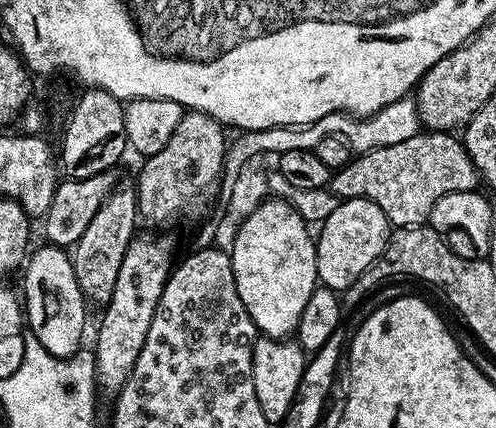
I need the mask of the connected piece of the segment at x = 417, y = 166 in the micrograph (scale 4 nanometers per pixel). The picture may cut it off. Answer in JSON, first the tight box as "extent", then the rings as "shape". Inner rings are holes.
{"extent":[328,130,480,227],"shape":[[[419,130],[417,135],[400,141],[397,145],[384,145],[384,149],[372,149],[355,154],[348,163],[330,176],[328,190],[339,201],[343,199],[367,199],[372,205],[384,209],[384,217],[394,227],[417,227],[425,224],[432,213],[432,205],[448,193],[478,191],[480,176],[476,165],[466,152],[466,144],[457,134],[449,131]]]}

